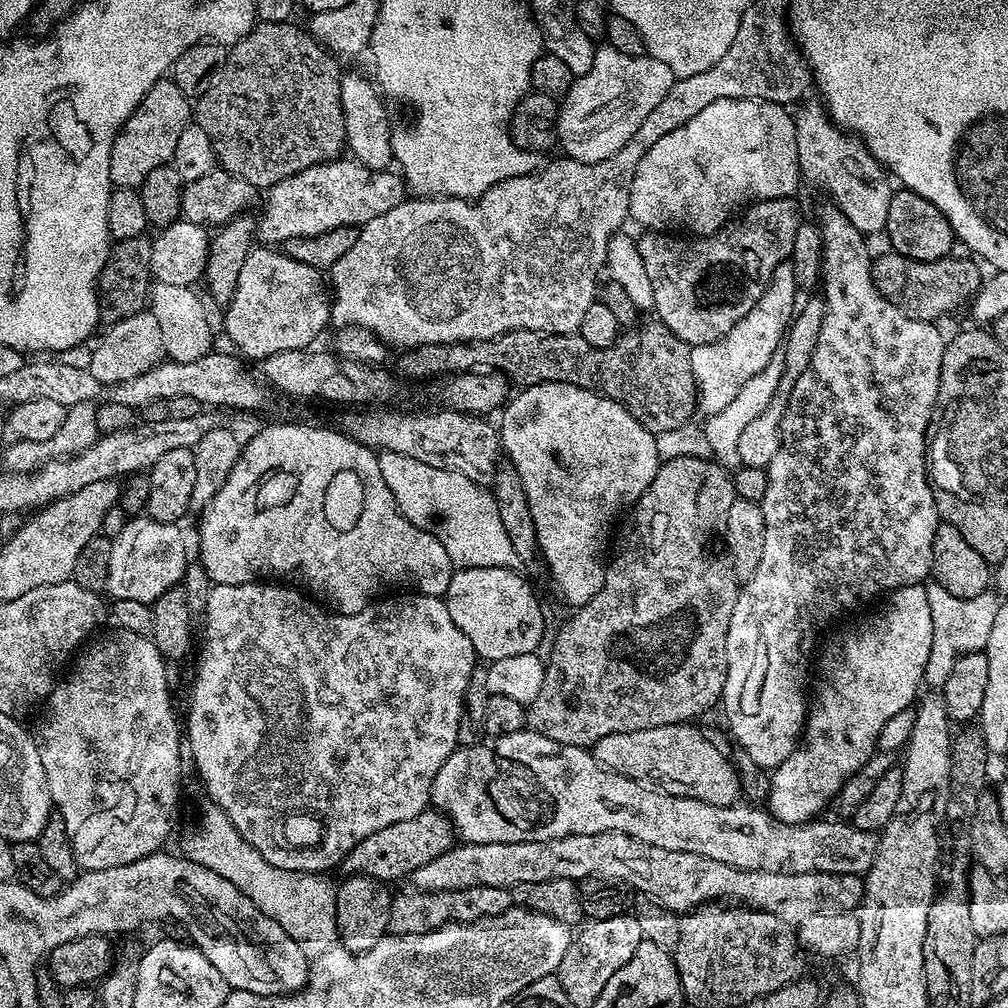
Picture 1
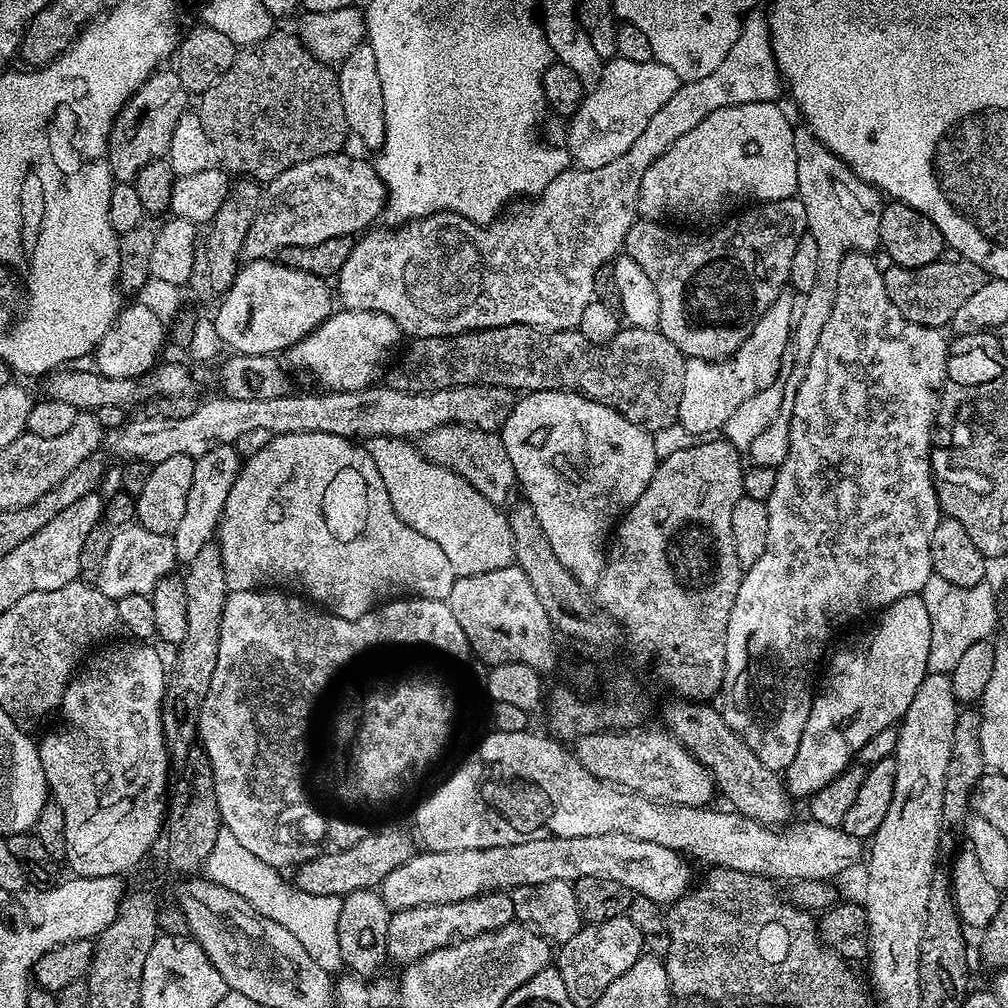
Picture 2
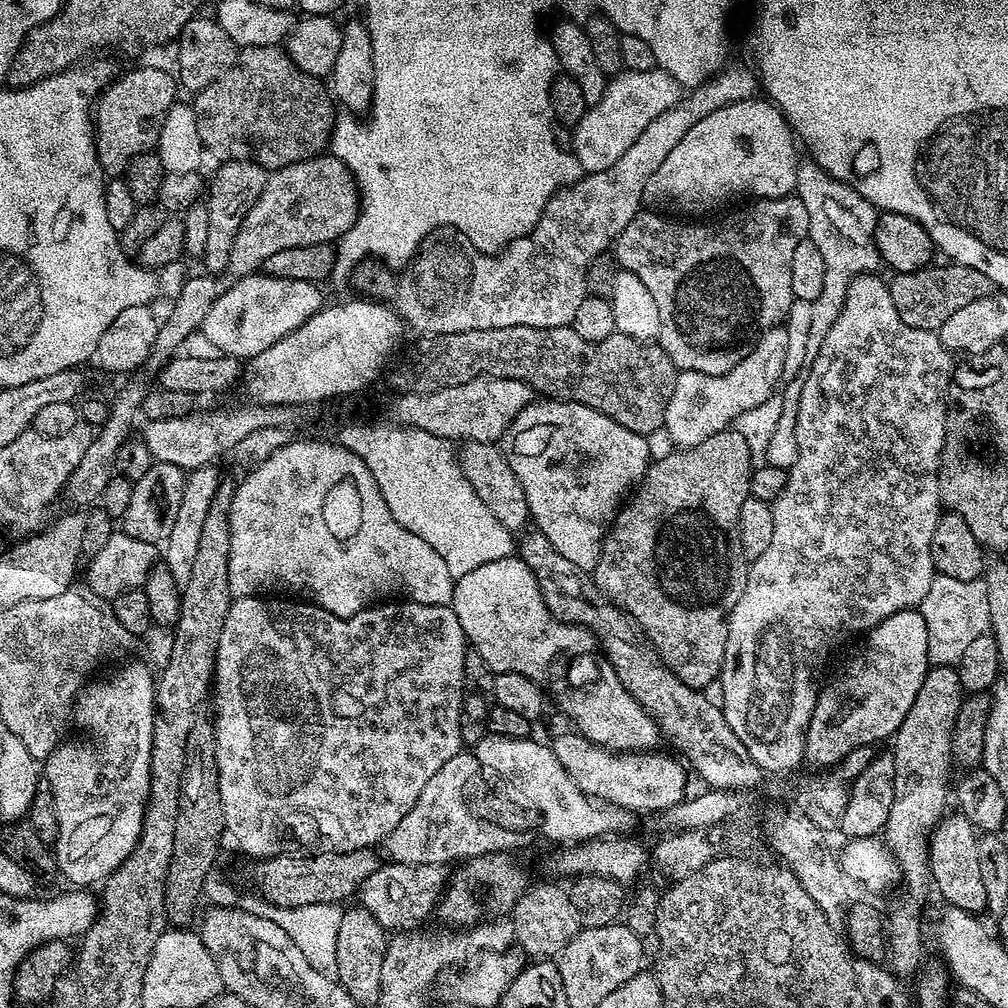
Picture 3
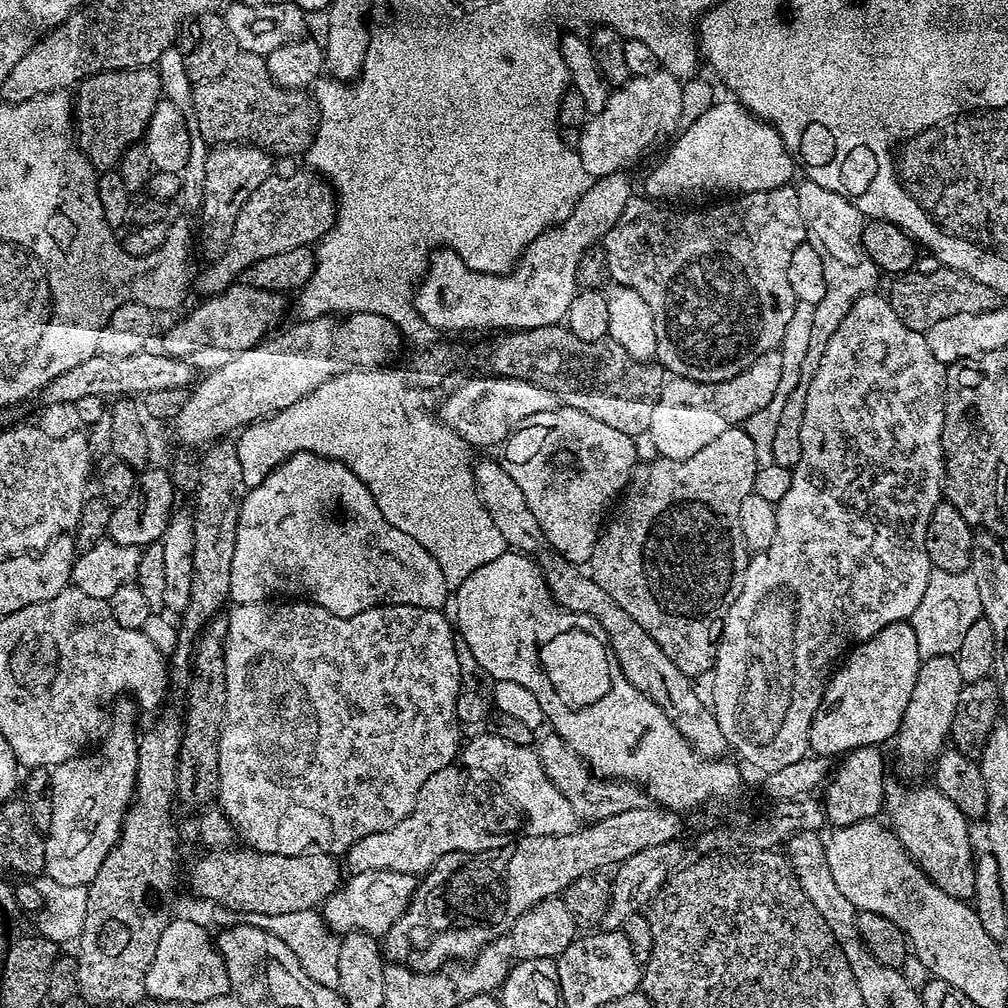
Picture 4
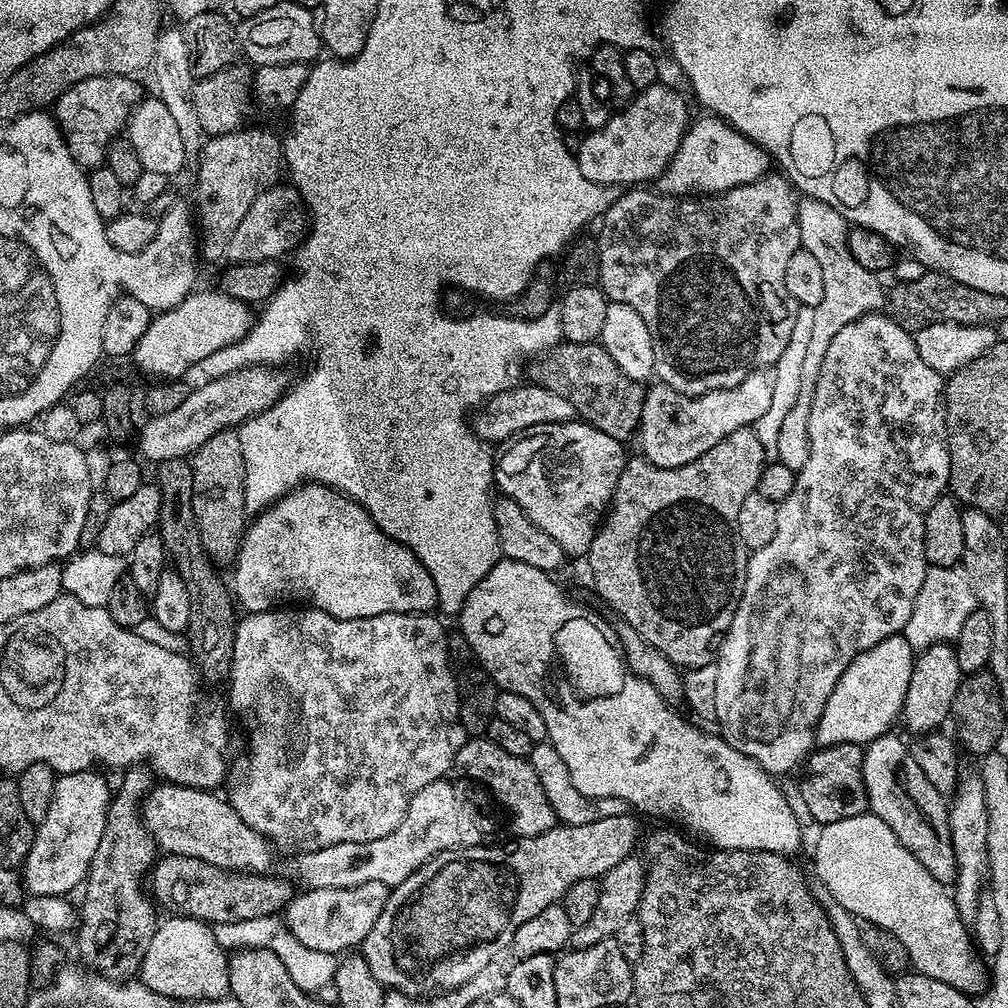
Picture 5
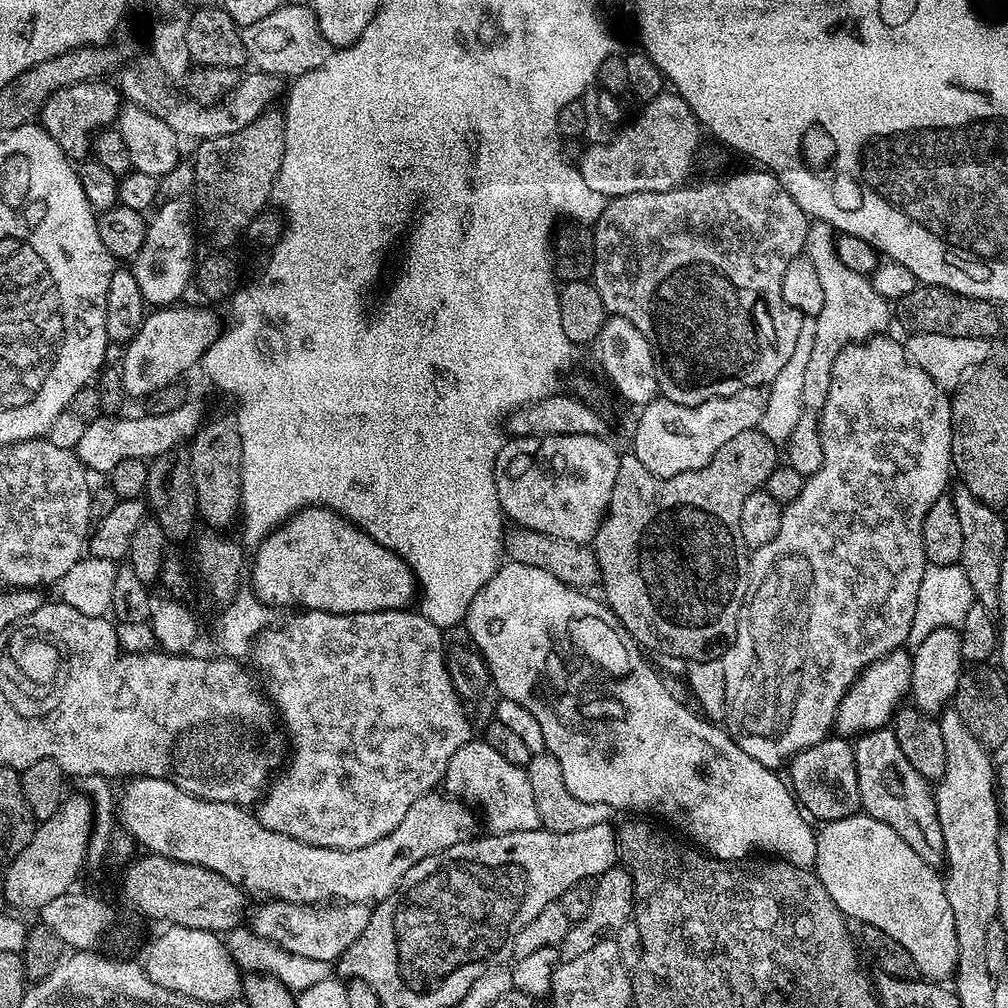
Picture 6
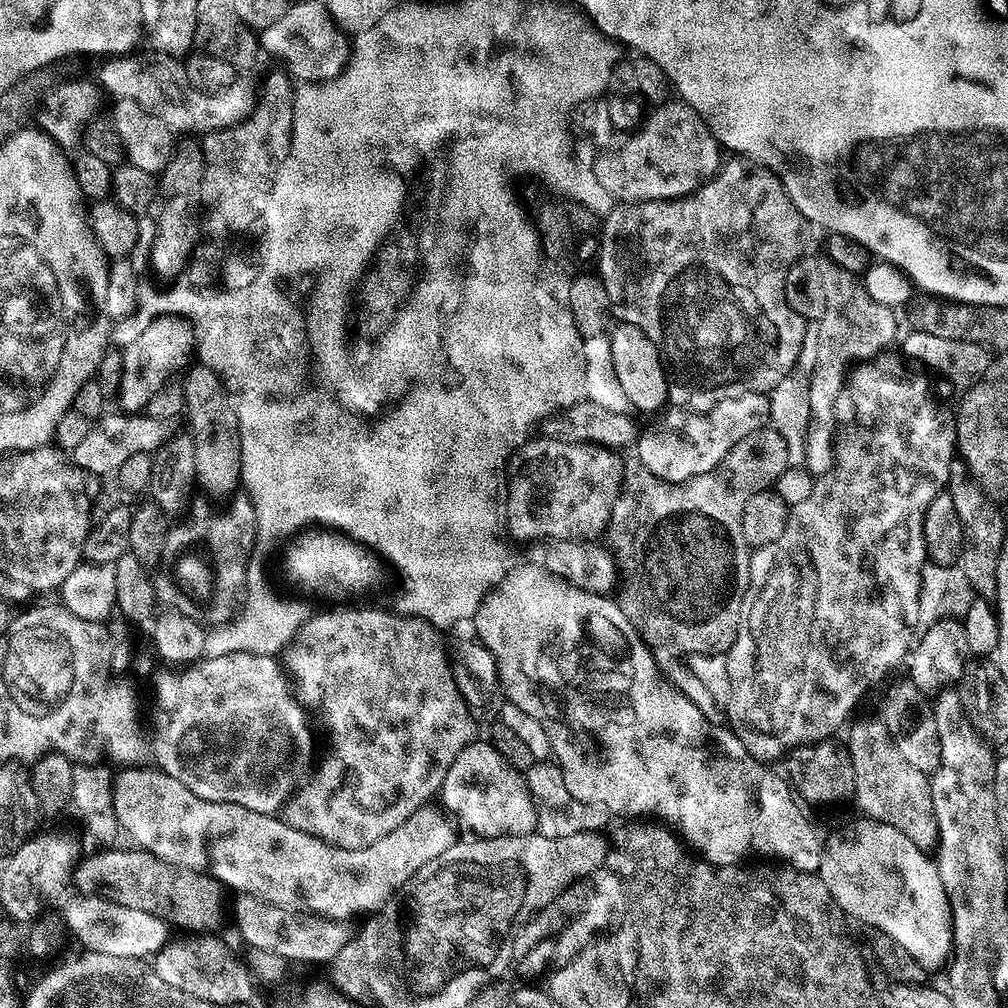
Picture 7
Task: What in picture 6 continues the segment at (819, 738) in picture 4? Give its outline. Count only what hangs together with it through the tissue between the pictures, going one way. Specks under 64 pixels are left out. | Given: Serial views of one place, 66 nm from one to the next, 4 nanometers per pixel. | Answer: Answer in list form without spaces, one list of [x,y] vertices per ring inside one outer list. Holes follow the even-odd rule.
[[[904,650],[886,654],[869,664],[856,681],[848,687],[848,693],[838,706],[835,731],[845,738],[856,738],[875,728],[885,727],[901,707],[900,699],[909,695],[912,687],[912,657]]]

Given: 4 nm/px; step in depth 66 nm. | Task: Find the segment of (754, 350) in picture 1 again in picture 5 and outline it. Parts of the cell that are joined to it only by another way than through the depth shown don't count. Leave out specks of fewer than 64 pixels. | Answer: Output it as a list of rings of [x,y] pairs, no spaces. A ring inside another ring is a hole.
[[[771,371],[752,372],[738,386],[730,386],[726,390],[714,390],[701,396],[683,396],[673,388],[664,388],[657,394],[656,400],[645,399],[642,418],[638,429],[638,440],[644,443],[643,455],[654,466],[659,468],[677,468],[694,462],[710,446],[718,446],[726,438],[726,434],[734,434],[734,430],[755,425],[762,414],[770,407],[770,398],[774,398],[775,375]]]

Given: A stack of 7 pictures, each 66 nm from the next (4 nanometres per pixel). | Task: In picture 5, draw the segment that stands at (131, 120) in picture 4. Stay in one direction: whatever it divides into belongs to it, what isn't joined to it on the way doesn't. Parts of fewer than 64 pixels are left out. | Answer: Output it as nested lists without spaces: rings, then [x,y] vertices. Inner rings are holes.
[[[99,76],[86,78],[57,98],[54,119],[60,125],[60,133],[68,144],[74,162],[91,170],[105,167],[106,157],[113,140],[127,129],[128,120],[142,100],[139,79],[130,76]]]

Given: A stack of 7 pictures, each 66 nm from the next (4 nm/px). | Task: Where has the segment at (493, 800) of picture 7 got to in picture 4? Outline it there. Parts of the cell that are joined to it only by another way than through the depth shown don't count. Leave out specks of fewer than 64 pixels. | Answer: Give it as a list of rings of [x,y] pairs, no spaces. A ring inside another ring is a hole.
[[[486,730],[478,738],[467,741],[463,745],[462,760],[463,756],[462,764],[465,769],[489,776],[505,792],[508,800],[524,805],[531,820],[526,828],[527,835],[574,834],[582,826],[581,817],[577,816],[574,806],[566,802],[562,790],[558,790],[558,786],[554,786],[554,782],[546,776],[546,770],[542,768],[542,762],[538,758],[535,747],[523,748],[514,742],[506,742],[506,738],[498,738],[495,731]],[[538,804],[546,804],[544,812],[542,808],[538,808]]]

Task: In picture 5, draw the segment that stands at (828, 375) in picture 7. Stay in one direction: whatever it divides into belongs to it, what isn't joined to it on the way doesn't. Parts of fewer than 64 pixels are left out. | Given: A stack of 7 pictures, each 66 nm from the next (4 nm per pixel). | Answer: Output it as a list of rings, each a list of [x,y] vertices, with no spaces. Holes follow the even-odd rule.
[[[804,198],[799,201],[798,214],[800,226],[800,243],[803,248],[810,250],[814,258],[822,265],[822,278],[826,281],[826,294],[822,294],[822,302],[811,309],[812,329],[808,332],[808,341],[803,341],[806,358],[802,358],[802,378],[798,386],[798,399],[794,402],[790,414],[786,414],[778,434],[778,454],[776,460],[790,466],[790,470],[800,472],[806,466],[810,454],[810,406],[814,402],[814,394],[818,386],[819,375],[822,374],[822,360],[826,358],[826,350],[834,336],[844,326],[850,326],[858,318],[868,312],[878,312],[886,304],[886,288],[880,285],[881,277],[877,273],[866,270],[854,262],[854,254],[848,249],[849,221],[843,211],[835,204],[827,204],[821,200]]]

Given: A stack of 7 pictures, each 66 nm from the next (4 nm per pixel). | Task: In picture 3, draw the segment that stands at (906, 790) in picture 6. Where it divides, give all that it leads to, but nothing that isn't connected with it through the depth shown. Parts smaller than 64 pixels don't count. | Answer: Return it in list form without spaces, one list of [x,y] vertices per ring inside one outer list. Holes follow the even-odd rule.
[[[958,810],[953,811],[953,816],[945,815],[928,836],[928,870],[931,883],[940,891],[947,907],[973,914],[985,911],[987,900],[979,866],[978,832]]]

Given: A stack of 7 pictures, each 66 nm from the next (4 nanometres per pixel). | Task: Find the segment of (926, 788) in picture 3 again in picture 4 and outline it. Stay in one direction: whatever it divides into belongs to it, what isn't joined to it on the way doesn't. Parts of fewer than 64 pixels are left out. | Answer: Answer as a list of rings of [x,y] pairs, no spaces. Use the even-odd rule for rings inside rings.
[[[955,655],[930,657],[925,659],[918,670],[910,702],[902,714],[900,731],[894,737],[896,752],[908,768],[920,772],[931,765],[944,751],[952,735],[954,709],[958,706],[958,694],[962,694],[965,683],[962,674],[958,674],[958,662]]]

